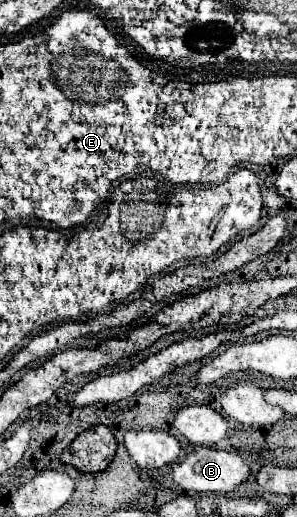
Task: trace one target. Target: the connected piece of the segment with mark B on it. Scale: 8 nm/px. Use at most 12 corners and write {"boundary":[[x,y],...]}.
{"boundary":[[199,447],[171,465],[185,491],[229,493],[249,477],[235,453]]}

